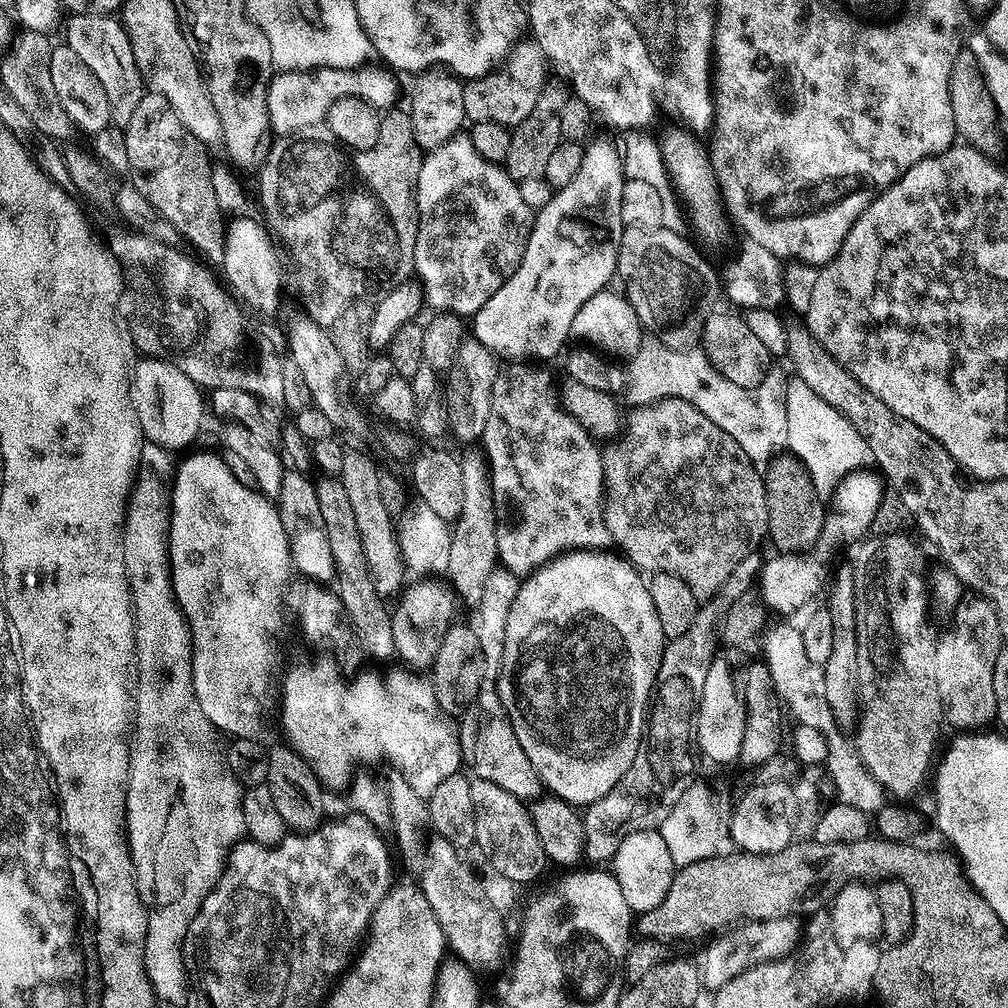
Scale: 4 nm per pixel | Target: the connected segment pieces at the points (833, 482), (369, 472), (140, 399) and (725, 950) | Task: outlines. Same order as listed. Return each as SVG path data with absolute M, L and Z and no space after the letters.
M791 377L786 390L786 434L785 440L787 449L791 455L796 456L803 462L804 468L808 472L808 477L814 484L814 488L822 498L831 497L836 491L837 485L841 483L852 471L857 471L868 457L871 455L868 444L858 434L858 430L849 422L840 411L834 410L829 403L824 402L806 382L801 379Z
M346 454L343 458L343 470L340 475L341 484L347 492L350 506L353 507L354 518L357 519L358 534L366 553L366 562L374 579L375 590L383 598L397 593L399 595L406 582L405 567L399 548L397 529L392 521L393 515L386 510L380 492L381 473L373 460L362 454L352 456Z
M144 358L141 361L132 369L128 397L132 400L132 409L140 423L143 439L169 450L186 447L199 434L200 423L204 420L206 400L200 397L203 396L202 389L186 378L178 366L167 364L165 360Z
M797 915L779 916L776 919L753 920L739 925L738 930L712 941L695 959L697 977L701 985L716 991L727 981L755 969L756 964L770 962L786 955L799 945L802 938L802 922Z

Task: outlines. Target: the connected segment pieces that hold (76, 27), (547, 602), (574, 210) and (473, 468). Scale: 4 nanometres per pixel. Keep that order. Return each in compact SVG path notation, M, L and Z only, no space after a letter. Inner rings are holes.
M76 14L64 28L66 46L74 50L78 62L94 74L98 86L102 86L106 94L106 106L110 106L110 121L115 127L123 129L130 122L140 99L144 97L146 85L140 76L138 66L134 62L134 50L130 46L128 32L123 23L115 15L86 16ZM116 19L116 20L115 20Z
M573 550L563 553L537 568L521 583L514 598L514 606L510 608L506 620L506 646L502 654L502 662L498 666L500 672L498 695L501 706L508 714L508 721L514 726L514 734L518 734L518 742L522 742L522 750L526 750L526 758L530 766L534 766L534 770L540 775L543 787L553 797L573 806L593 804L598 802L598 798L610 794L610 790L614 790L622 774L630 770L646 735L650 701L654 695L656 675L660 669L660 660L664 656L665 643L662 622L658 620L645 577L623 555L615 551Z
M596 140L590 143L584 149L584 161L578 170L578 174L574 174L573 180L566 182L566 186L555 189L552 200L545 208L535 213L532 230L528 234L528 241L524 247L524 253L520 259L516 269L509 274L502 286L498 286L498 290L486 302L486 306L482 306L482 310L478 310L476 315L471 317L470 332L478 341L482 342L482 346L486 346L486 350L491 352L493 356L504 362L548 362L544 360L552 360L560 351L565 351L564 343L570 340L572 336L572 323L574 322L574 314L578 314L578 310L586 302L590 302L590 298L594 298L594 294L605 291L609 287L608 284L614 280L616 276L616 259L618 258L618 250L620 249L620 239L625 230L625 222L622 218L622 190L624 189L624 161L621 153L616 153L616 148L608 140Z
M479 447L467 449L465 456L459 457L462 470L464 498L460 516L451 525L452 541L447 562L446 576L457 597L468 606L475 606L482 598L486 578L498 567L498 542L496 541L496 503L492 497L492 482L487 459Z

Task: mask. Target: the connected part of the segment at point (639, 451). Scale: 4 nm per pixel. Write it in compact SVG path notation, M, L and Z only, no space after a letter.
M670 396L633 408L636 409L626 416L626 431L602 452L604 521L615 547L641 573L674 574L690 586L698 602L703 602L734 574L744 558L753 555L763 540L765 543L768 536L765 477L726 430L714 426L706 414L685 400Z

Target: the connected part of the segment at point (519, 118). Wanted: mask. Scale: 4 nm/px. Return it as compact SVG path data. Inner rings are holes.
M517 43L508 53L499 70L490 71L485 76L467 81L463 85L464 115L472 124L490 122L491 124L501 124L502 127L511 130L528 117L530 110L534 110L538 98L544 93L546 87L546 81L544 81L546 61L542 50L536 43L527 43Z

